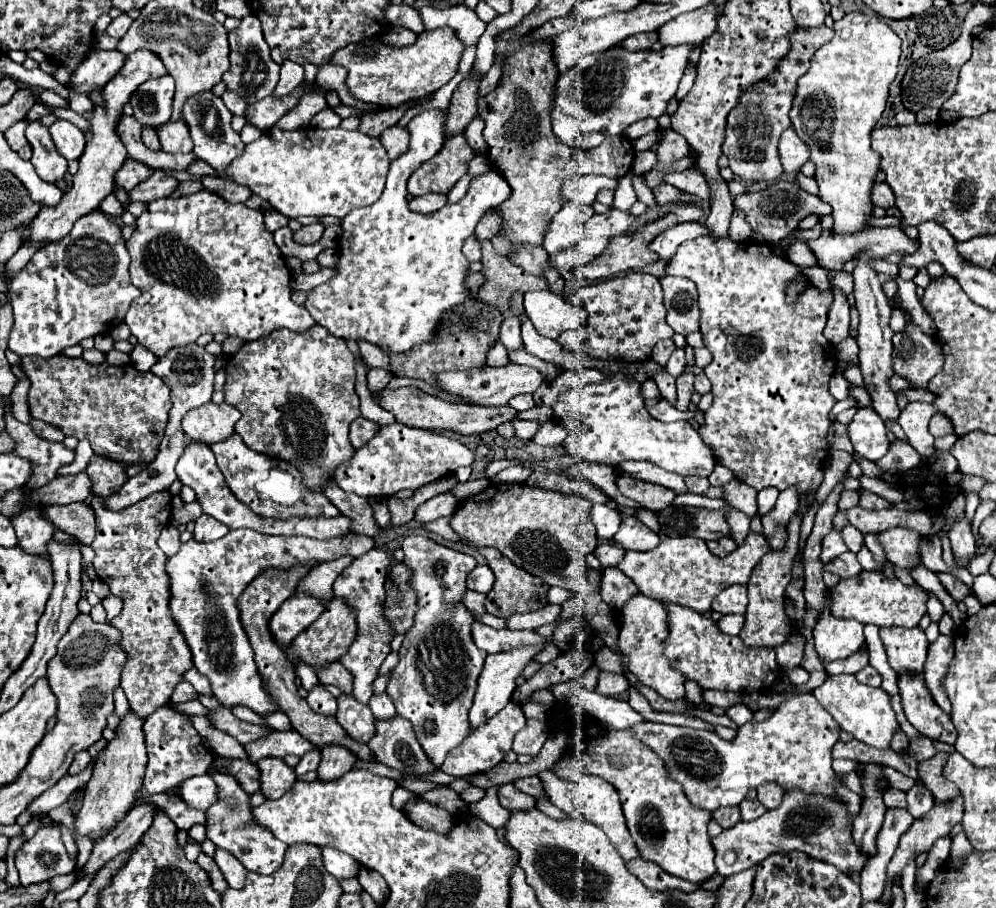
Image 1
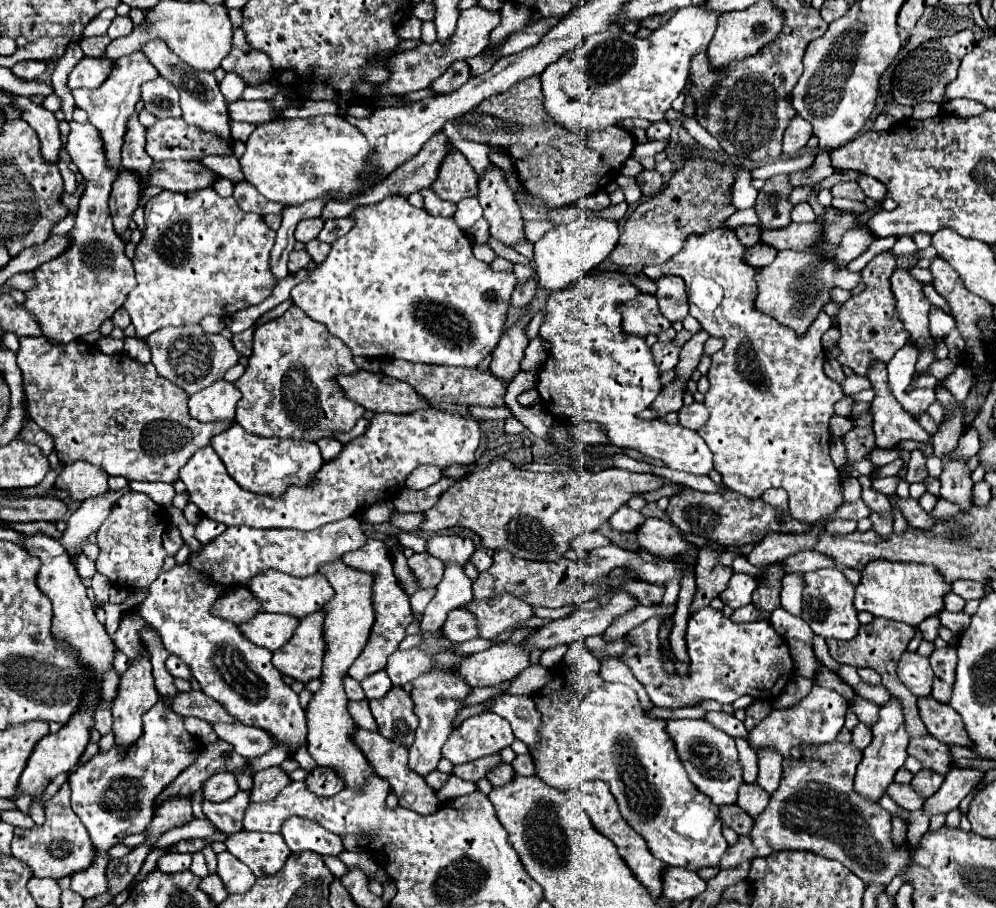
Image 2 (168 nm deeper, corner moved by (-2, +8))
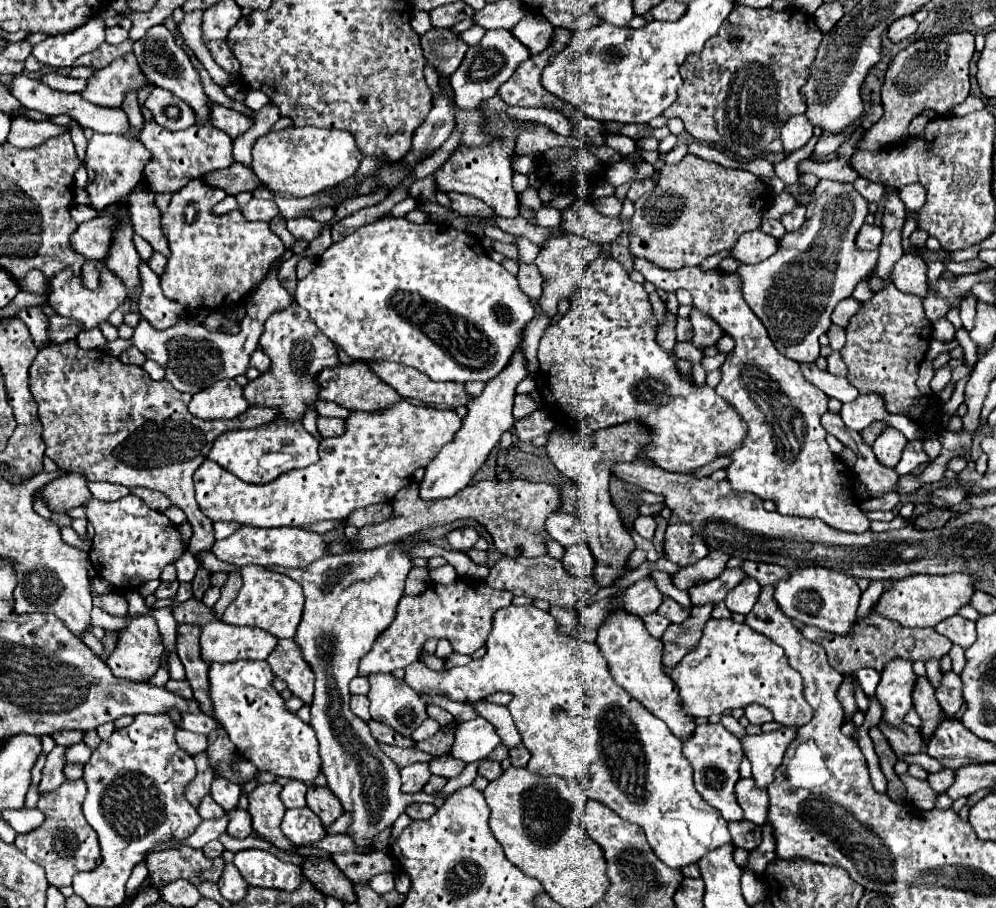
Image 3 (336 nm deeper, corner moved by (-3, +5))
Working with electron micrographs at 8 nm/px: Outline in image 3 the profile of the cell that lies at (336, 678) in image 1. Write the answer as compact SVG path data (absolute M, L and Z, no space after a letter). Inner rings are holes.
M353 695L351 697L351 709L363 721L371 721L371 715L369 715L369 699L365 695Z

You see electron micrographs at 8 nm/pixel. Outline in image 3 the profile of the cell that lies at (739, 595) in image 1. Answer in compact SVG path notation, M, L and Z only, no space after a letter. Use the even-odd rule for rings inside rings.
M745 577L745 581L739 581L737 587L733 591L727 593L725 597L725 605L729 607L729 611L733 613L743 613L747 615L753 605L757 603L761 587L757 585L757 581L753 581L751 577Z

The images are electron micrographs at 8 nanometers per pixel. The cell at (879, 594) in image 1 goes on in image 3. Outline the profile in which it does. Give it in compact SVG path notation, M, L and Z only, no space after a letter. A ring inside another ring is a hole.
M967 573L953 575L913 575L901 581L893 581L893 587L881 595L877 601L877 611L885 617L899 621L905 627L935 627L945 617L957 615L963 605L971 603L977 577Z

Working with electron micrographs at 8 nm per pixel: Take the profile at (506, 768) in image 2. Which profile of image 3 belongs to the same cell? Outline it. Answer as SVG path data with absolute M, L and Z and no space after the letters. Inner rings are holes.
M483 759L483 761L479 763L479 767L477 767L477 773L483 775L483 777L487 777L489 781L493 781L493 779L497 779L497 777L503 773L503 769L501 769L501 763L499 763L499 761Z

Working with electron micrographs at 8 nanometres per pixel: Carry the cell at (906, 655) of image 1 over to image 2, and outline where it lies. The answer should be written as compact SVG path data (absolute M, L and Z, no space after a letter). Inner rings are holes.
M906 650L898 662L898 678L914 696L928 696L934 672L926 656Z

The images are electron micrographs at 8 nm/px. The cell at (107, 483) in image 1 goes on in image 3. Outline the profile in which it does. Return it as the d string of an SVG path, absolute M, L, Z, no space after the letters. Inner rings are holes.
M65 473L63 477L39 489L37 495L47 503L47 507L53 513L67 513L73 507L79 507L87 499L91 499L91 493L87 489L87 479L81 477L79 473Z

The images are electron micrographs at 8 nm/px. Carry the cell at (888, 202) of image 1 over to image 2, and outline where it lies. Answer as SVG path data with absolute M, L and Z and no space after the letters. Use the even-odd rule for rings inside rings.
M860 176L860 178L858 178L858 184L860 184L860 188L864 190L864 194L870 196L872 200L876 200L876 202L882 202L882 200L884 200L884 196L886 196L886 186L884 186L880 180L876 180L876 178L872 178L872 176Z

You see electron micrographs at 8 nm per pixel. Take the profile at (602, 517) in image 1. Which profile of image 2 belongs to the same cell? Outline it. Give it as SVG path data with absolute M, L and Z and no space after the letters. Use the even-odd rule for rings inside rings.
M622 506L620 510L616 510L616 514L612 514L612 518L608 520L608 524L618 532L634 532L636 526L640 526L642 522L644 522L644 516L628 506Z

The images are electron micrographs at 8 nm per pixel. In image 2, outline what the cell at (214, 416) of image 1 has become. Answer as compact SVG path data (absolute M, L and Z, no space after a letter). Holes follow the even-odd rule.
M218 380L208 388L200 390L198 394L190 396L188 408L190 416L200 422L220 422L220 420L234 420L236 402L240 400L240 390L226 380Z

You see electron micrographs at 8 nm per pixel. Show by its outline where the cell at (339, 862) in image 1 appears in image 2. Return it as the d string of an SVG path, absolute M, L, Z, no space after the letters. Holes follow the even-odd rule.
M290 818L284 822L280 832L292 852L312 850L322 856L340 856L344 852L342 838L328 832L326 828L318 826L312 820Z

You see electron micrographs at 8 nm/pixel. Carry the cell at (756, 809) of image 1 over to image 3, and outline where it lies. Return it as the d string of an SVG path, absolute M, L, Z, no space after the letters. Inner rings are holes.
M739 779L735 785L735 795L737 795L737 803L745 813L745 819L755 825L763 825L769 809L767 791L759 789L753 779Z

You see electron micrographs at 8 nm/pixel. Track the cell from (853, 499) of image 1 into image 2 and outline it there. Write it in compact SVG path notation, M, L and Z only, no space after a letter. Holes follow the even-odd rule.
M874 478L872 488L880 494L894 494L896 492L896 478Z

